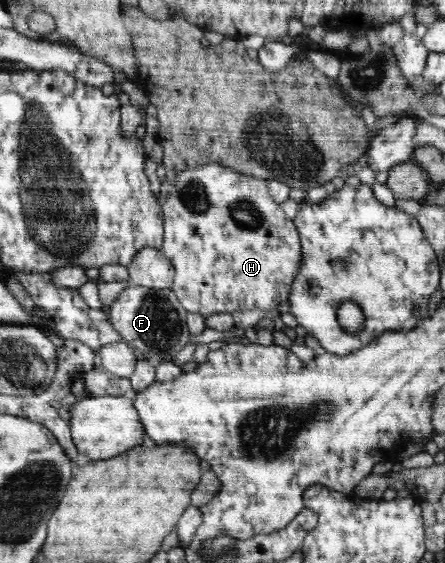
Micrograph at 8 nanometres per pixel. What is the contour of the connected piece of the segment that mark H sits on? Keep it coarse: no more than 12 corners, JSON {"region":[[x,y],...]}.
{"region":[[179,173],[160,251],[185,310],[286,306],[302,259],[266,181]]}

